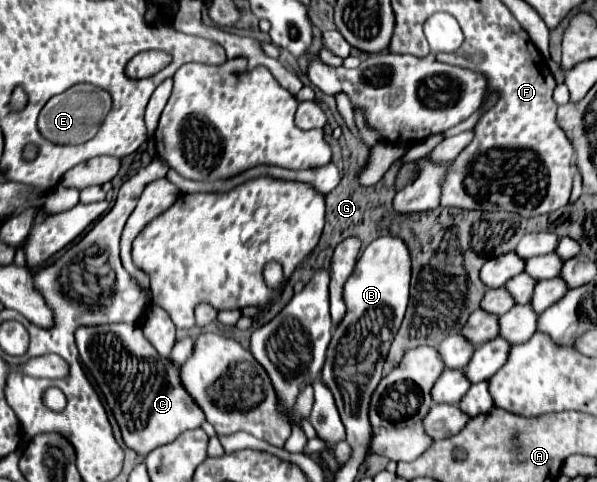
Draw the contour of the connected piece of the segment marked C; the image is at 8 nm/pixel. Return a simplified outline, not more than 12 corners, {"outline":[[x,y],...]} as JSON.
{"outline":[[80,326],[126,446],[200,428],[180,368],[140,326]]}

